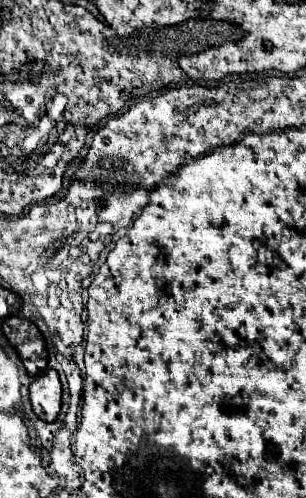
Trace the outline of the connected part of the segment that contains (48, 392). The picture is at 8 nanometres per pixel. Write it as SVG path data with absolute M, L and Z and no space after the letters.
M46 369L40 377L36 377L30 385L30 401L34 413L42 421L56 421L60 413L60 399L62 399L62 389L60 389L60 379L54 369Z

